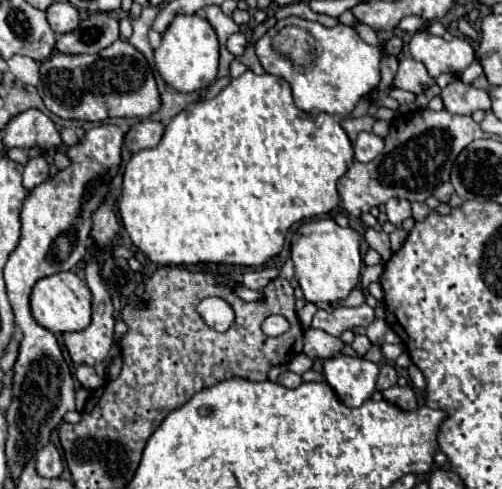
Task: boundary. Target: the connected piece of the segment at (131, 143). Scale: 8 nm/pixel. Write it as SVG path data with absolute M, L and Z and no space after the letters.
M142 120L130 128L130 132L124 138L124 144L130 152L140 152L152 146L158 146L162 134L164 134L164 126L160 122Z

